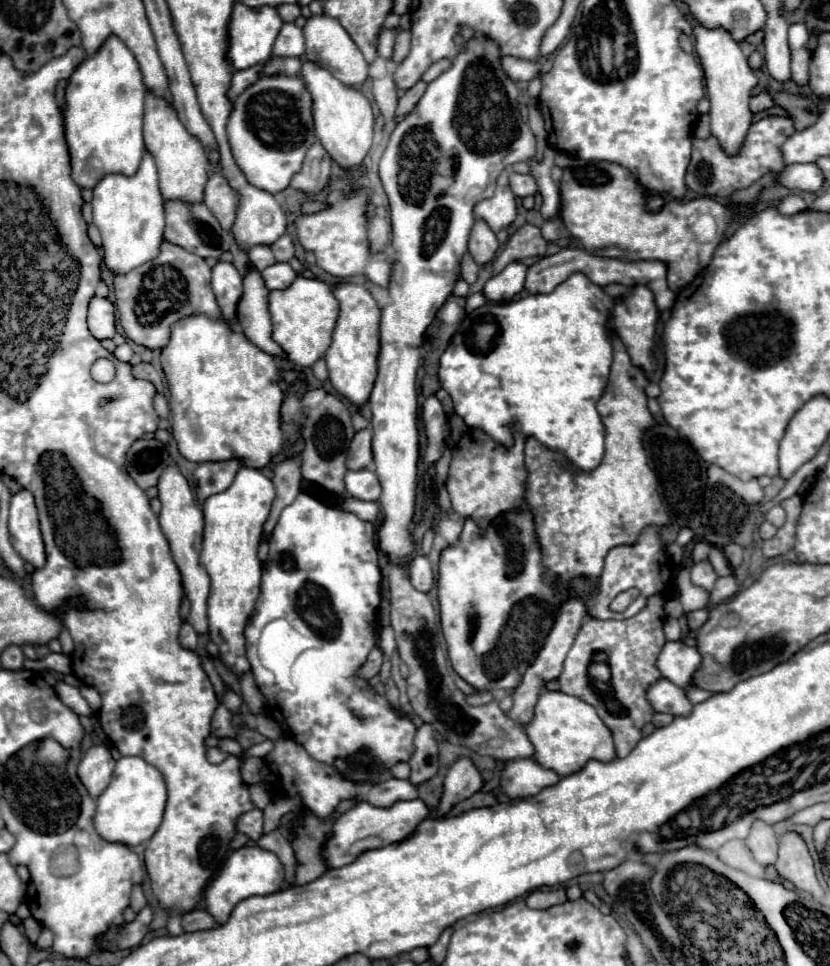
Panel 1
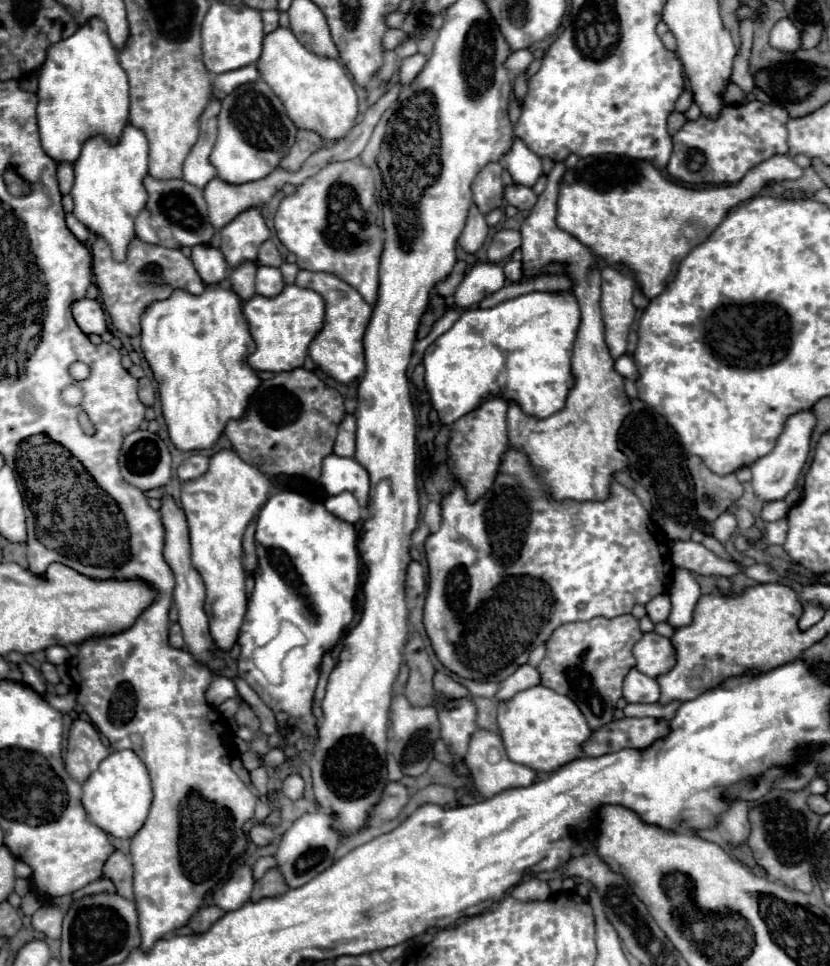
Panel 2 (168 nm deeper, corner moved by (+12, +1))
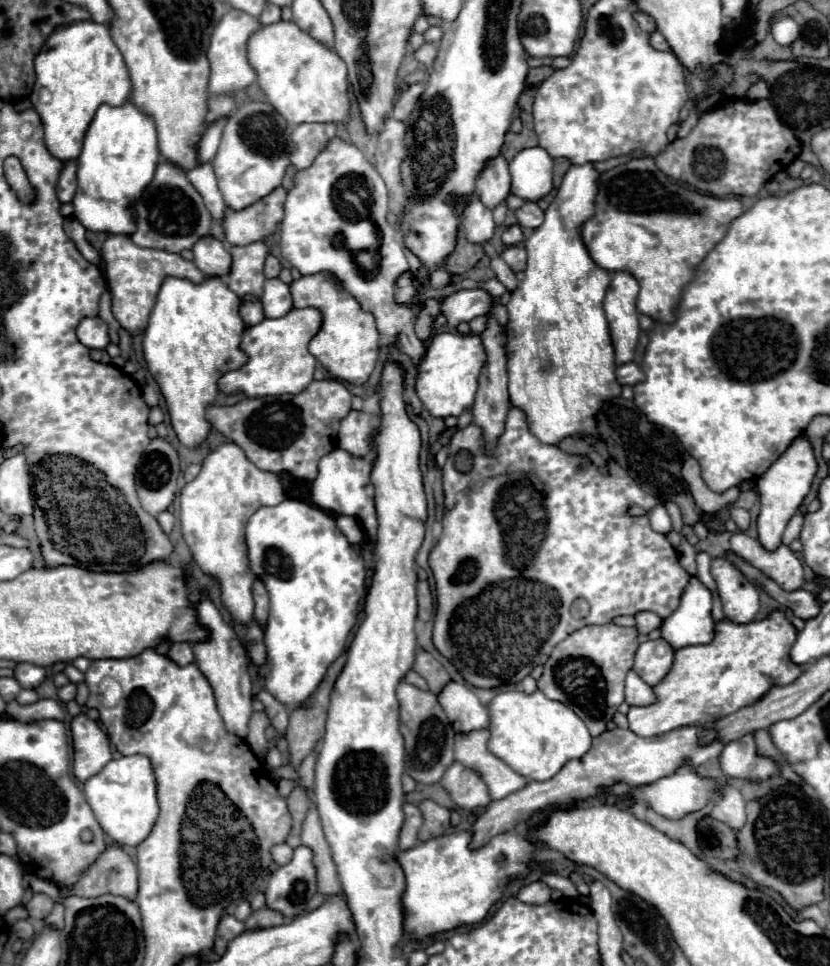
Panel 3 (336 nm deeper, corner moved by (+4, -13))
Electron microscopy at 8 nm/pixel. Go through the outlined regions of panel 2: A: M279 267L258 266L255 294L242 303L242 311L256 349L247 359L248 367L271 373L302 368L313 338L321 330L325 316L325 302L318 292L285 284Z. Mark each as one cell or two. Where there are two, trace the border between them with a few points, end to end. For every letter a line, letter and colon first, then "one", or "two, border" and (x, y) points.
A: two, border (286, 284), (275, 295), (267, 296), (256, 293)

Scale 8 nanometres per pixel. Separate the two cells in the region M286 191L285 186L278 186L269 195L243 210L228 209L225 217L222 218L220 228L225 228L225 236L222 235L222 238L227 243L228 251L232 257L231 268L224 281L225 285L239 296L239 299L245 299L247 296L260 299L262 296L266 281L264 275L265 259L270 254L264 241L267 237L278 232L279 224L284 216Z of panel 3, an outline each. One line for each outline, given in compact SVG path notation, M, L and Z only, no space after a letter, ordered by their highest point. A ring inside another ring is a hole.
M278 186L243 210L228 209L220 225L220 228L225 228L222 238L227 246L265 241L267 237L277 234L284 216L286 191L285 186Z
M264 241L252 242L244 246L230 245L228 251L232 257L229 272L224 278L225 285L235 292L239 299L247 296L260 299L264 283L264 265L270 254Z

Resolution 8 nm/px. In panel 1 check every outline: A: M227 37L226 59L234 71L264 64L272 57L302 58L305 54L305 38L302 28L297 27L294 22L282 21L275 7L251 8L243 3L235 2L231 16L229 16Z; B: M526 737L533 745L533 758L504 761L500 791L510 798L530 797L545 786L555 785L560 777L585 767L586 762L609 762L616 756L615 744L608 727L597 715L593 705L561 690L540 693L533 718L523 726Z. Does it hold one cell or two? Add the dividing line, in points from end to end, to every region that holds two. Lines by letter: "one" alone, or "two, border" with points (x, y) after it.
A: two, border (284, 22), (276, 34), (271, 50), (272, 56)
B: two, border (531, 758), (545, 768), (552, 770), (559, 778)

